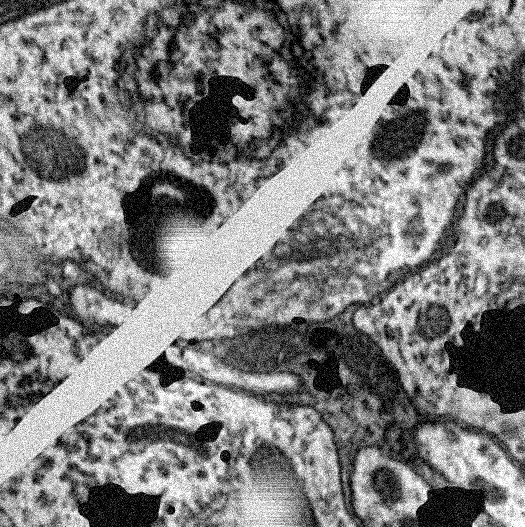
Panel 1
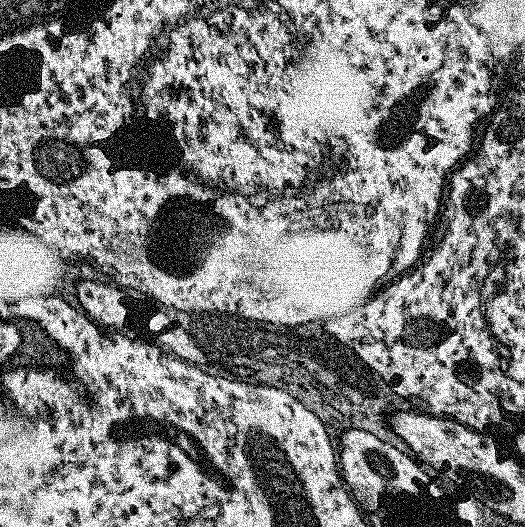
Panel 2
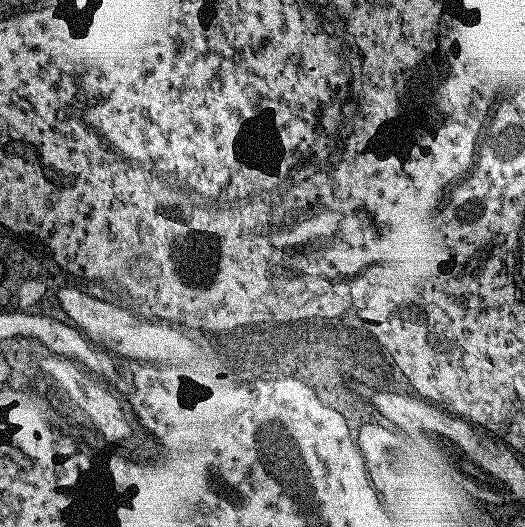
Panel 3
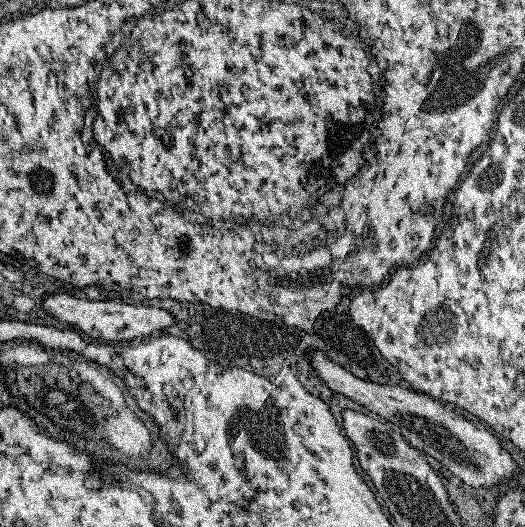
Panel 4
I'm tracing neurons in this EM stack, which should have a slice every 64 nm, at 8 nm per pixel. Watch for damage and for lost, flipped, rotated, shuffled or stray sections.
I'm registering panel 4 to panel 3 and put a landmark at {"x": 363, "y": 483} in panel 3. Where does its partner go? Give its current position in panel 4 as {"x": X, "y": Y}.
{"x": 351, "y": 467}

